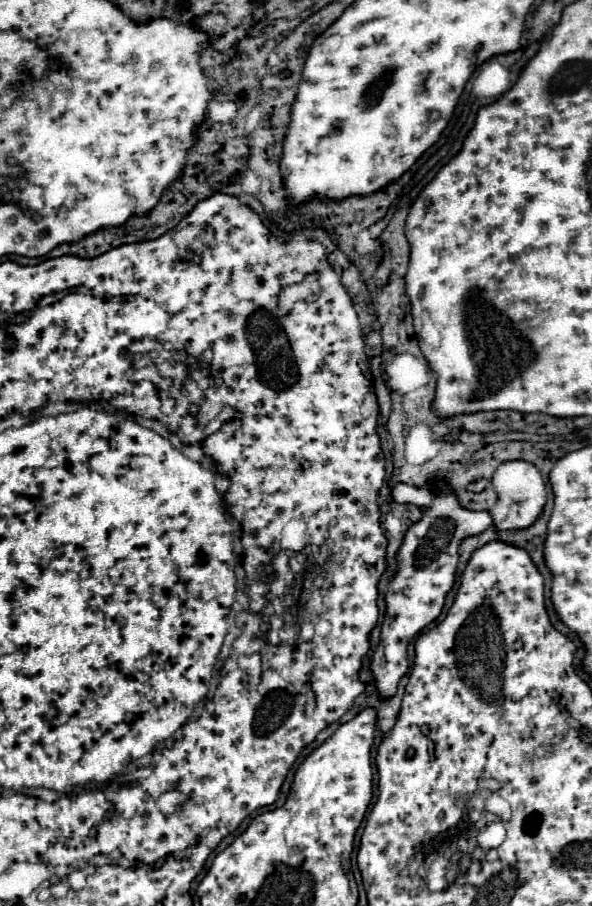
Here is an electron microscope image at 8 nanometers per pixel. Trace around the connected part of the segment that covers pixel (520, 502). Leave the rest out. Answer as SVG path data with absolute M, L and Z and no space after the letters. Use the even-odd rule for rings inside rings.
M523 460L502 463L492 477L492 486L498 494L498 502L490 508L490 516L498 530L530 528L542 514L542 508L546 504L546 488L544 488L544 480L542 480L540 472L534 468L534 464Z

